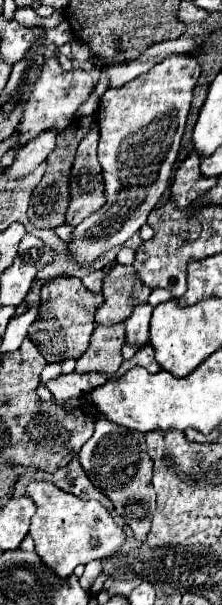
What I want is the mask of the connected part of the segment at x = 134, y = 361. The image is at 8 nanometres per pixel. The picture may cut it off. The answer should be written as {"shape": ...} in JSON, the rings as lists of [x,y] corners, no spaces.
{"shape":[[[145,345],[143,349],[139,349],[131,359],[127,359],[127,361],[123,361],[121,363],[121,367],[119,367],[119,371],[115,373],[115,375],[111,375],[109,379],[119,379],[121,375],[125,375],[129,369],[133,369],[133,367],[137,367],[137,365],[141,365],[141,367],[145,367],[145,369],[151,369],[151,365],[155,363],[155,355],[153,355],[153,347],[151,345]]]}

